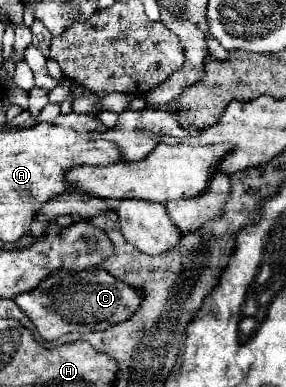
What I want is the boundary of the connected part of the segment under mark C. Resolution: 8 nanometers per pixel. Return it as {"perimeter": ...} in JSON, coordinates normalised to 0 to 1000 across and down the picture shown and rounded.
{"perimeter":[[[364,695],[322,700],[189,700],[161,716],[133,747],[63,762],[56,788],[112,824],[133,860],[161,881],[196,881],[203,871],[280,855],[364,855],[392,840],[413,840],[455,824],[497,783],[497,752],[441,736],[434,726],[406,721],[399,711],[371,705]]]}

